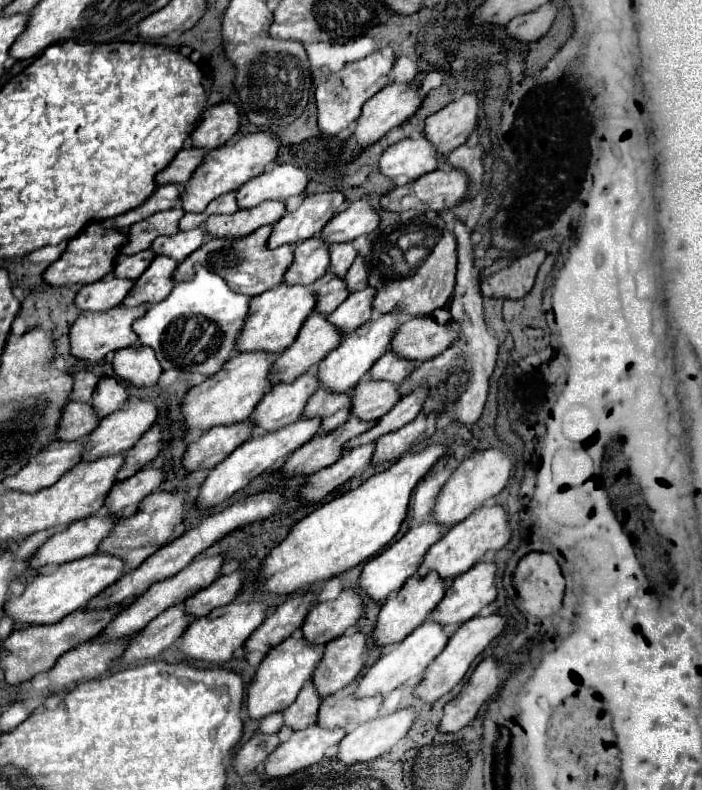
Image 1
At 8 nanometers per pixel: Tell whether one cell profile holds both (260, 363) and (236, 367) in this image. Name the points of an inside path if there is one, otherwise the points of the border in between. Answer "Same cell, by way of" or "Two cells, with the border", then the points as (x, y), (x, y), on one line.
Same cell, by way of (258, 365)

